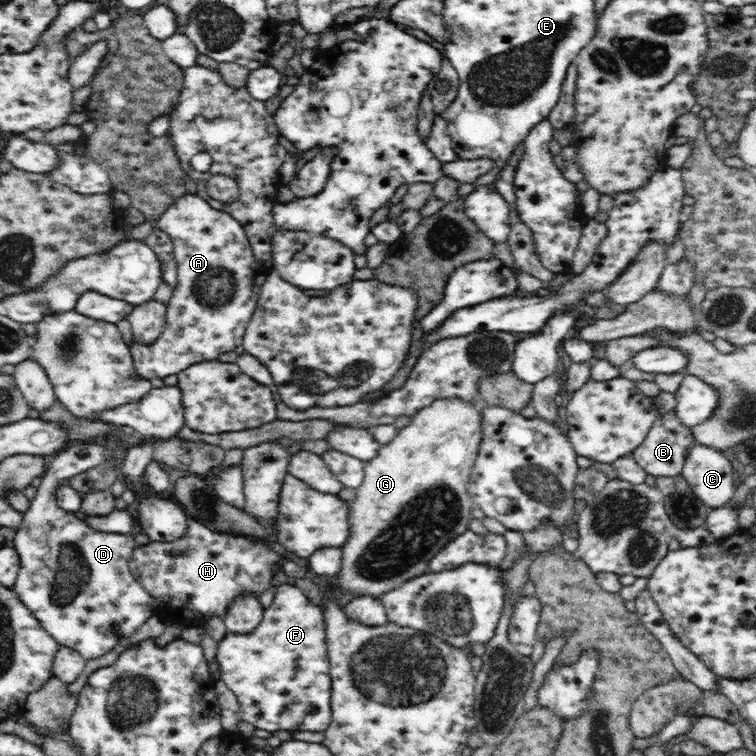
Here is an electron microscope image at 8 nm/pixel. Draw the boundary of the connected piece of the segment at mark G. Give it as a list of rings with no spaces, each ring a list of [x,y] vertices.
[[[459,398],[434,400],[430,406],[426,406],[414,414],[409,423],[399,429],[398,434],[390,443],[382,445],[376,457],[364,462],[365,476],[362,484],[356,489],[356,497],[348,503],[350,535],[348,535],[344,548],[341,548],[342,570],[338,572],[338,576],[334,576],[335,585],[346,598],[349,598],[351,593],[352,596],[380,598],[382,594],[394,590],[394,586],[399,587],[402,582],[406,582],[418,574],[431,573],[431,570],[426,566],[431,562],[430,558],[434,558],[450,542],[469,531],[469,522],[473,518],[471,510],[474,507],[472,497],[469,495],[469,478],[482,440],[481,410],[483,405],[481,401],[464,402]]]

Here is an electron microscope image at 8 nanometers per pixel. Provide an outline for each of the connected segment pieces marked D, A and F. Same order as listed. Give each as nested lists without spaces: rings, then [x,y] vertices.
[[[71,443],[47,463],[41,484],[26,512],[22,513],[22,526],[13,540],[19,554],[21,568],[17,580],[11,587],[19,600],[34,614],[43,629],[61,645],[79,652],[90,660],[110,652],[120,638],[134,634],[149,617],[155,615],[159,605],[146,589],[134,579],[129,570],[129,559],[137,545],[132,534],[114,534],[94,530],[85,521],[79,520],[73,512],[57,505],[55,492],[73,476],[90,470],[104,462],[106,448],[95,443]]]
[[[185,194],[182,198],[178,198],[176,203],[172,204],[172,206],[168,207],[161,214],[156,223],[158,228],[170,235],[171,241],[173,242],[173,255],[177,264],[177,283],[173,288],[172,298],[170,298],[167,304],[165,325],[160,337],[152,344],[136,343],[136,341],[133,340],[131,346],[129,346],[134,368],[136,372],[146,380],[152,380],[152,378],[163,379],[166,378],[166,376],[170,376],[170,374],[178,374],[193,364],[216,360],[220,354],[230,352],[234,350],[236,346],[240,346],[243,342],[246,326],[248,326],[250,318],[253,317],[252,313],[257,305],[260,287],[266,280],[266,275],[273,270],[271,264],[260,265],[254,260],[253,250],[247,241],[243,226],[237,220],[234,220],[227,212],[210,207],[210,204],[206,203],[205,200],[197,194]]]
[[[285,583],[278,585],[276,594],[274,594],[274,602],[272,605],[265,610],[260,624],[250,632],[250,634],[234,634],[227,631],[224,634],[224,638],[216,644],[216,658],[218,665],[220,665],[222,672],[222,681],[226,683],[226,686],[232,690],[237,696],[237,701],[240,704],[242,711],[243,720],[253,724],[256,729],[261,728],[268,732],[276,732],[276,730],[286,730],[288,732],[297,732],[300,730],[310,730],[310,732],[324,732],[329,727],[331,721],[331,708],[330,708],[330,697],[331,697],[331,684],[330,679],[330,661],[328,658],[326,635],[325,635],[325,620],[323,617],[323,610],[312,604],[304,592],[296,585],[289,585]]]

